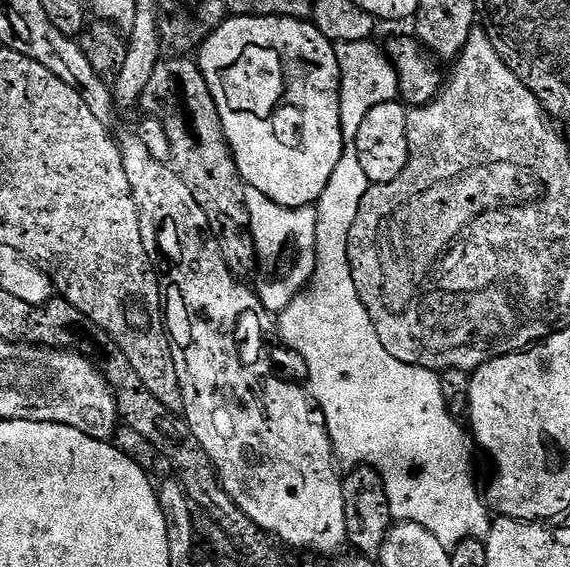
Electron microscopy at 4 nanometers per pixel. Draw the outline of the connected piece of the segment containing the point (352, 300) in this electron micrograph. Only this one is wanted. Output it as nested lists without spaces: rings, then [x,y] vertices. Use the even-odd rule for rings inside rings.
[[[374,41],[365,42],[336,42],[335,51],[337,52],[337,64],[339,65],[339,91],[341,92],[341,128],[343,129],[343,141],[347,143],[343,148],[341,160],[337,160],[337,168],[333,168],[333,176],[329,176],[329,184],[325,188],[325,192],[321,192],[318,202],[315,203],[315,215],[317,216],[317,264],[315,265],[315,275],[311,277],[305,289],[299,293],[297,297],[289,304],[289,308],[285,308],[282,314],[277,318],[277,334],[283,337],[283,342],[291,350],[299,353],[301,361],[307,365],[307,378],[311,381],[309,385],[309,393],[315,400],[319,411],[325,416],[327,421],[327,431],[331,437],[331,445],[340,459],[348,458],[351,464],[362,464],[371,467],[383,478],[383,490],[387,493],[387,505],[391,508],[392,519],[399,522],[412,522],[413,524],[423,525],[432,534],[437,536],[441,544],[445,547],[453,548],[459,542],[466,538],[486,539],[487,533],[491,531],[493,521],[492,515],[489,513],[488,503],[485,501],[484,495],[475,487],[475,474],[471,471],[471,446],[473,450],[473,442],[469,437],[468,431],[463,430],[460,419],[455,418],[449,412],[449,408],[445,404],[445,396],[441,396],[441,380],[439,374],[433,370],[426,370],[420,366],[415,366],[406,359],[398,358],[398,355],[391,354],[386,343],[381,343],[381,336],[377,336],[377,328],[373,328],[373,320],[369,320],[369,312],[365,312],[365,304],[361,304],[361,296],[357,296],[357,284],[353,284],[353,276],[351,275],[351,265],[349,264],[349,232],[353,228],[353,220],[357,220],[357,208],[361,208],[361,200],[365,200],[365,192],[373,185],[365,176],[365,172],[361,169],[361,160],[357,160],[357,148],[354,146],[355,137],[357,136],[357,128],[361,124],[361,120],[365,120],[365,116],[369,116],[369,112],[373,112],[373,108],[377,108],[377,104],[385,104],[386,102],[394,102],[400,97],[399,77],[395,71],[395,66],[391,63],[390,57],[386,53],[383,54],[374,46]]]

